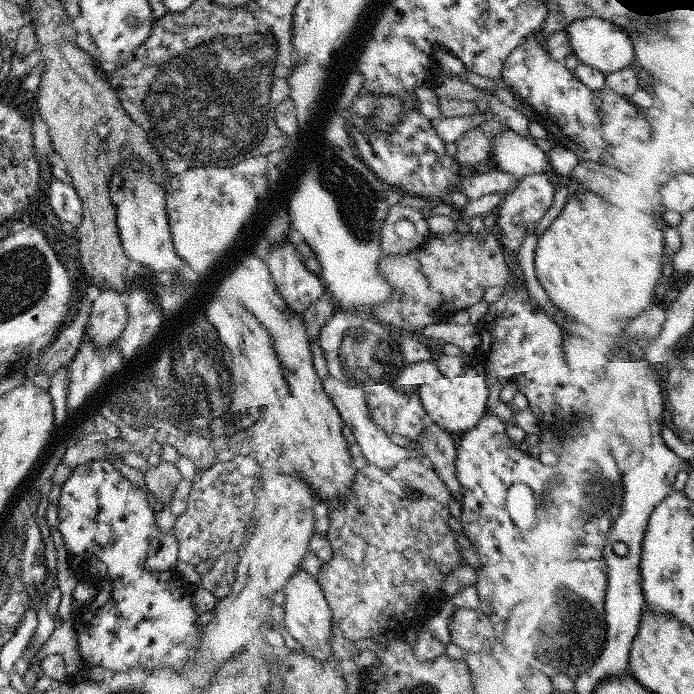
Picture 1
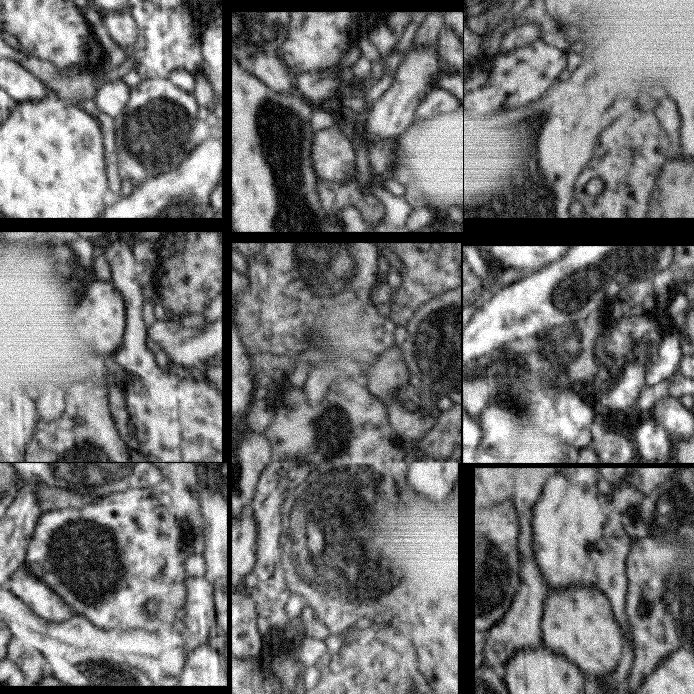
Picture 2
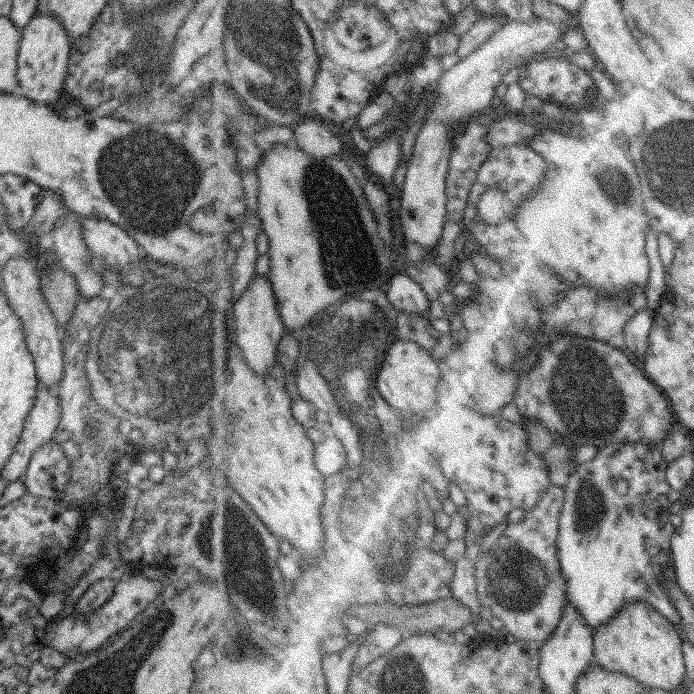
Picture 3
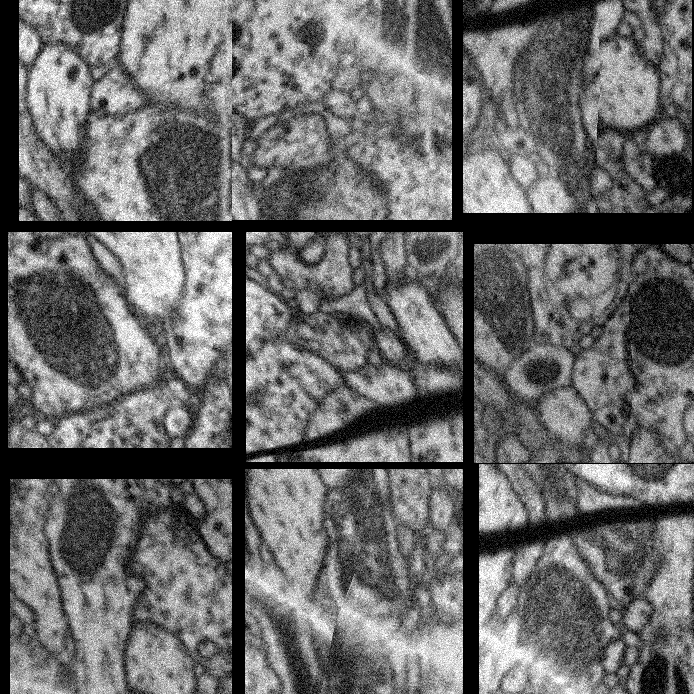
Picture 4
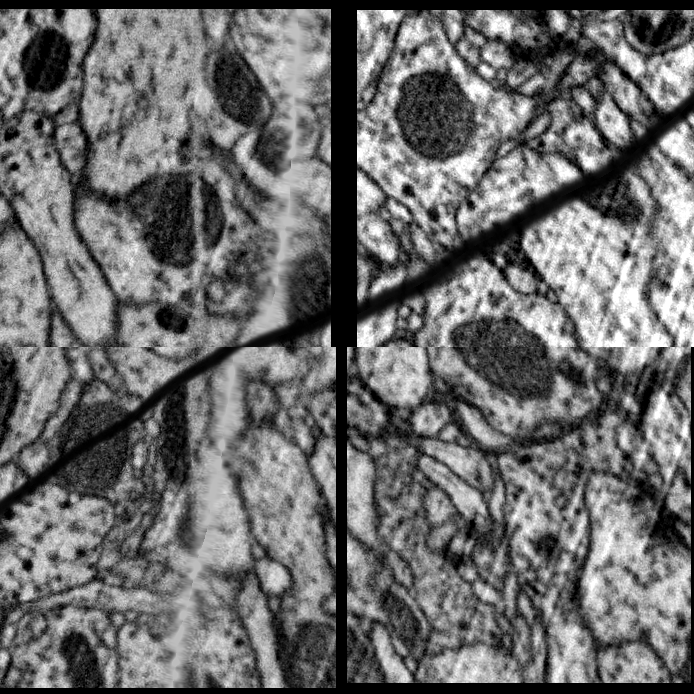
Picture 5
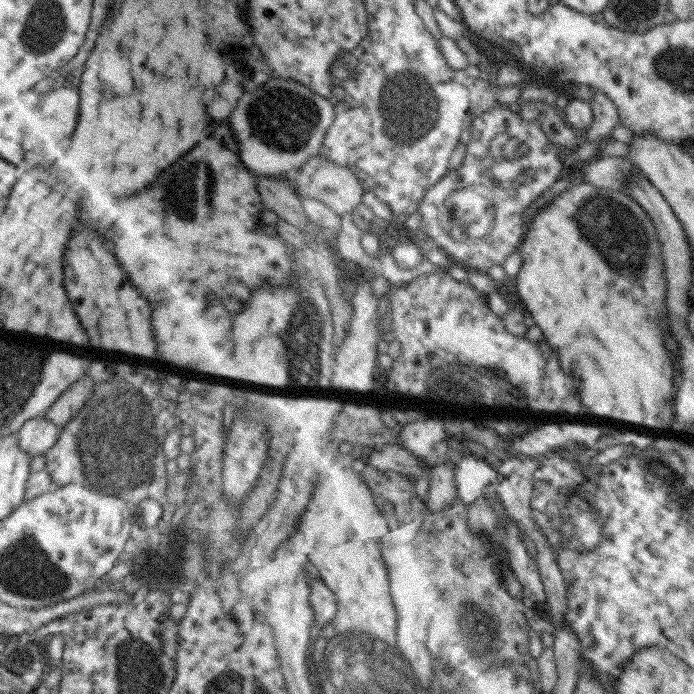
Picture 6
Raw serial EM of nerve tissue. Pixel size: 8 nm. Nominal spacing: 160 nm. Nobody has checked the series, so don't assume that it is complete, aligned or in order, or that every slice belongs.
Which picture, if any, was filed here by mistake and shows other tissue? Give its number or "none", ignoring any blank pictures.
none

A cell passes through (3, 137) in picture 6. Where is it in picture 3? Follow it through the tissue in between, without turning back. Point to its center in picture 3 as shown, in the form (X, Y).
(24, 0)

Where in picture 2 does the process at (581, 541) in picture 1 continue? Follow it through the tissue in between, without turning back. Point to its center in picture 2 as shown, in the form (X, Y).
(209, 451)

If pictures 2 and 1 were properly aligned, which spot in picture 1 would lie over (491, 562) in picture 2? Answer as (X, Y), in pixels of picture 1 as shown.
(580, 615)

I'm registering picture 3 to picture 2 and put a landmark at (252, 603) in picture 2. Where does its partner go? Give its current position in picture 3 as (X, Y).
(62, 435)

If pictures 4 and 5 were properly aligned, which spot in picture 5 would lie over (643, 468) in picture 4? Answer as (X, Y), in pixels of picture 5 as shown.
(158, 269)

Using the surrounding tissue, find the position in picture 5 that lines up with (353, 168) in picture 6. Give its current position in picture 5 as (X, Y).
(381, 178)

